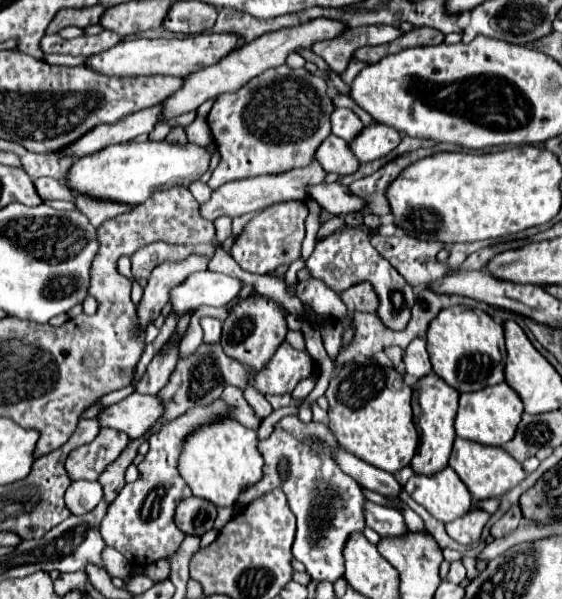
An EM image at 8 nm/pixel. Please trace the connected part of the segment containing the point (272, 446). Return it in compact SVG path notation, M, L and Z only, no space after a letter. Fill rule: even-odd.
M295 415L293 417L283 417L277 425L273 435L267 441L259 441L259 451L265 459L263 465L263 479L261 483L255 483L255 487L249 487L239 495L239 505L245 505L265 491L271 489L283 489L287 495L289 507L297 517L297 535L293 543L293 557L305 565L307 575L311 581L337 581L345 573L343 565L343 545L353 531L363 531L365 519L363 519L363 503L365 497L361 493L359 483L345 475L339 465L327 457L327 455L315 455L307 439L309 437L319 437L327 445L335 445L337 439L331 433L329 427L321 423L301 423ZM287 461L287 477L281 479L279 473L279 463Z

